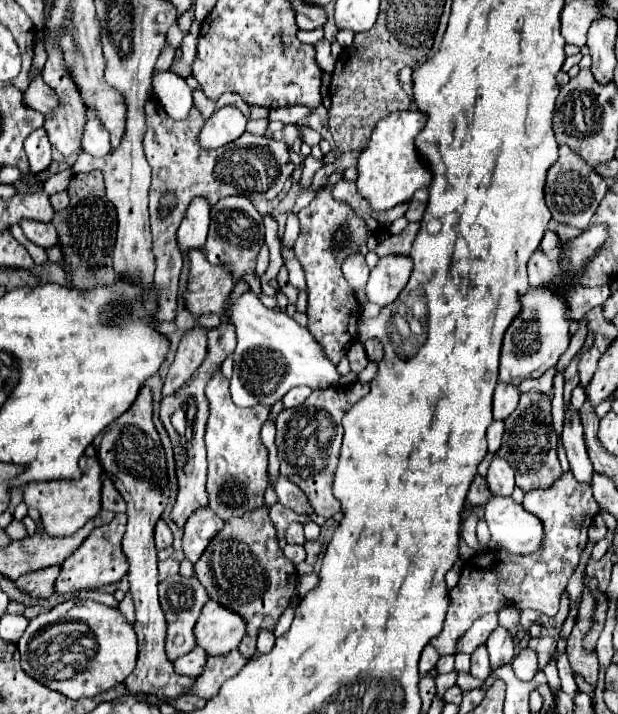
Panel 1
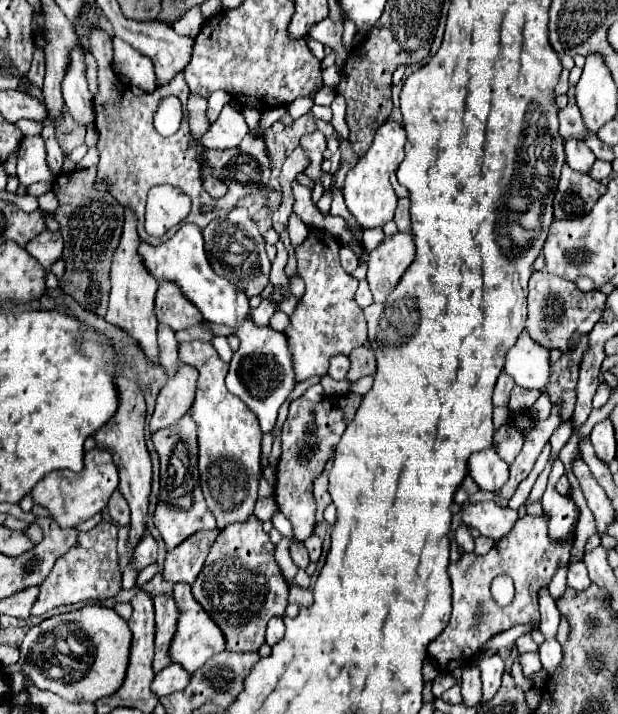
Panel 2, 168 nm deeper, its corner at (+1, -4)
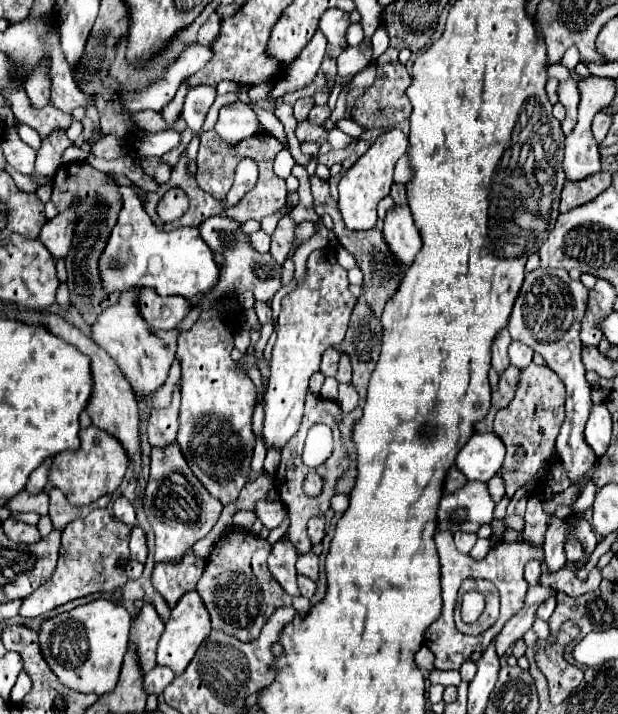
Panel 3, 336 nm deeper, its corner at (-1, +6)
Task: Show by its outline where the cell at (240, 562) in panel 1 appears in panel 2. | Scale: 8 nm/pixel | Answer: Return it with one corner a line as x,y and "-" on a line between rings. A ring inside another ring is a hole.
251,516
245,524
231,524
219,532
205,560
205,566
193,584
195,600
211,616
211,620
223,630
229,652
257,652
261,644
265,644
265,628
269,618
285,614
289,586
281,570
277,572
277,562
273,558
273,552
275,552
275,546
269,540
269,534
265,534
261,528
261,522
255,516

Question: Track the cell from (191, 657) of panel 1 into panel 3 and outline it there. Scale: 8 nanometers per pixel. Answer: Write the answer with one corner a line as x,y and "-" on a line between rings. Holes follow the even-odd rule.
155,666
151,672
145,674
145,692
153,692
159,696
165,690
165,686
173,682
173,678
173,670
169,670
167,666

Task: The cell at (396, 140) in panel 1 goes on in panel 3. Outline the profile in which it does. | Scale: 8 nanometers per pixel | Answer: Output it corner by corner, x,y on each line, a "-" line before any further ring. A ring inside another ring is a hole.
401,128
385,130
371,148
343,174
339,182
339,210
349,230
369,230
377,222
377,204
389,196
393,184
393,166
407,152
409,142

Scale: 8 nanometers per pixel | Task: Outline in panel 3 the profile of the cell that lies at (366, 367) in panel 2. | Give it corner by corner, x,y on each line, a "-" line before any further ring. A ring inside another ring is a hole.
341,354
341,362
339,362
339,372
337,372
337,382
349,382
351,380
351,360
347,354

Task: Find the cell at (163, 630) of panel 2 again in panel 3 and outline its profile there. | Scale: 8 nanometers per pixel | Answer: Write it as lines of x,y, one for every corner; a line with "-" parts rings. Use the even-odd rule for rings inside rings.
145,602
141,608
141,614
137,618
137,624
131,626
131,640
137,642
137,652
141,656
141,668
143,672
149,672
157,666
155,652
157,642
165,630
163,618
157,614
155,606

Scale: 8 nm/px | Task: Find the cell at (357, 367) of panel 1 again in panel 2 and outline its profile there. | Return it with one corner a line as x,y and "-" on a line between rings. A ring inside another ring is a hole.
335,354
335,356
331,358
331,362
329,362
329,372
327,372
327,374
329,374
333,380
343,380
345,374
347,374
347,370
349,370
349,358

